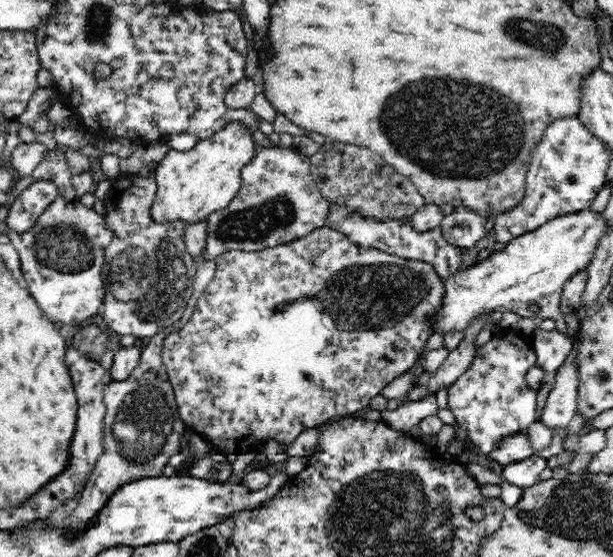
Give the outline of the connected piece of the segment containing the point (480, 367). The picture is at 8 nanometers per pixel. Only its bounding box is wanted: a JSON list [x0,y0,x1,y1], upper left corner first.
[447,329,537,455]

